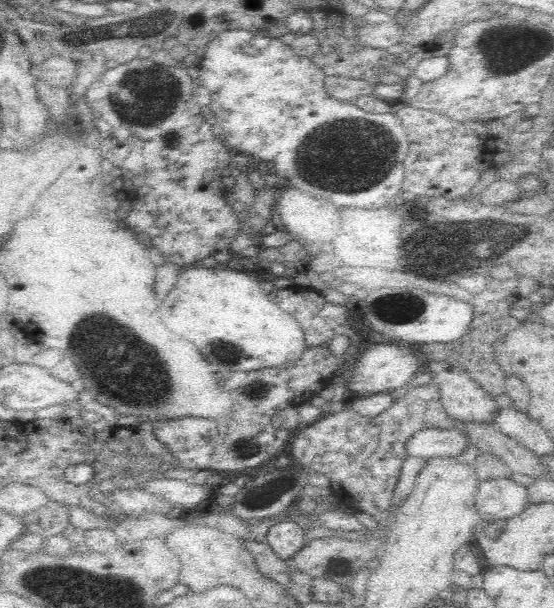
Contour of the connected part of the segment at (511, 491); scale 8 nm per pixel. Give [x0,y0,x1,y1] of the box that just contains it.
[474,476,530,522]

